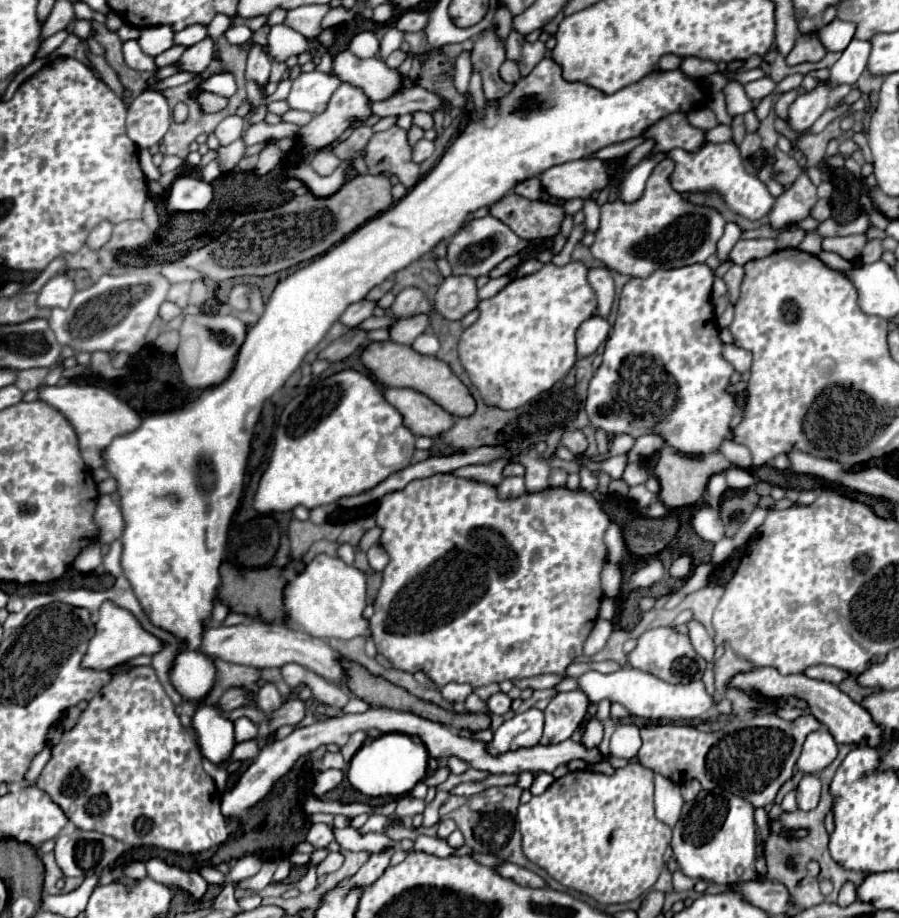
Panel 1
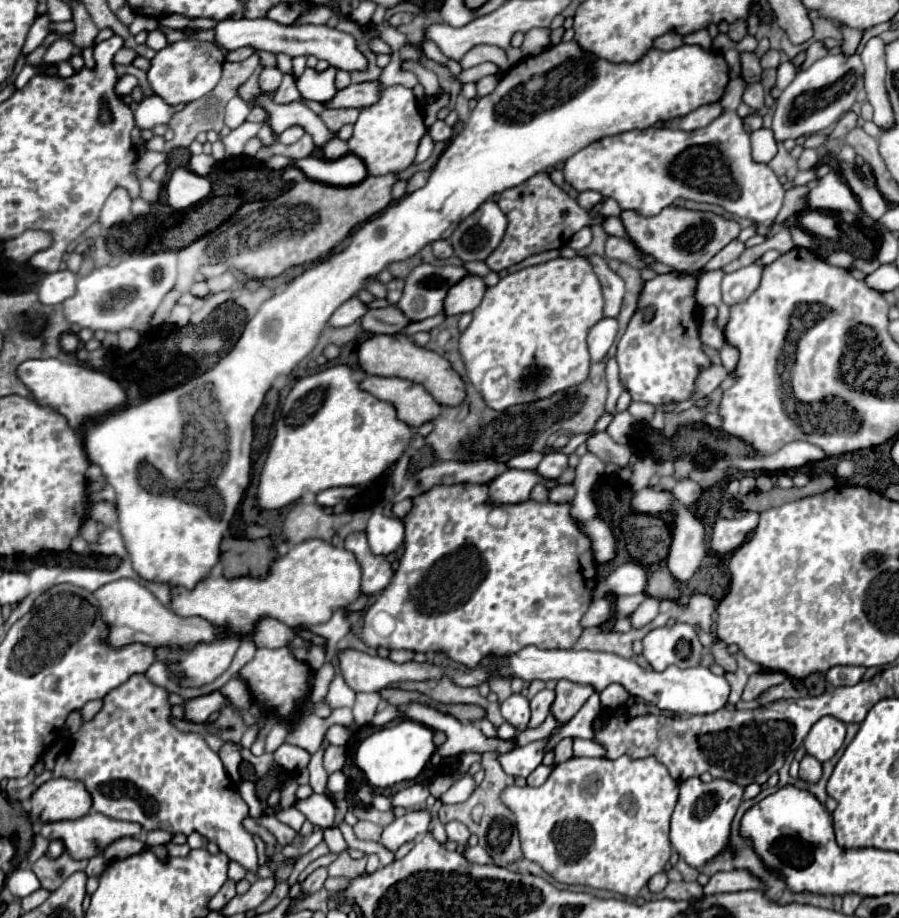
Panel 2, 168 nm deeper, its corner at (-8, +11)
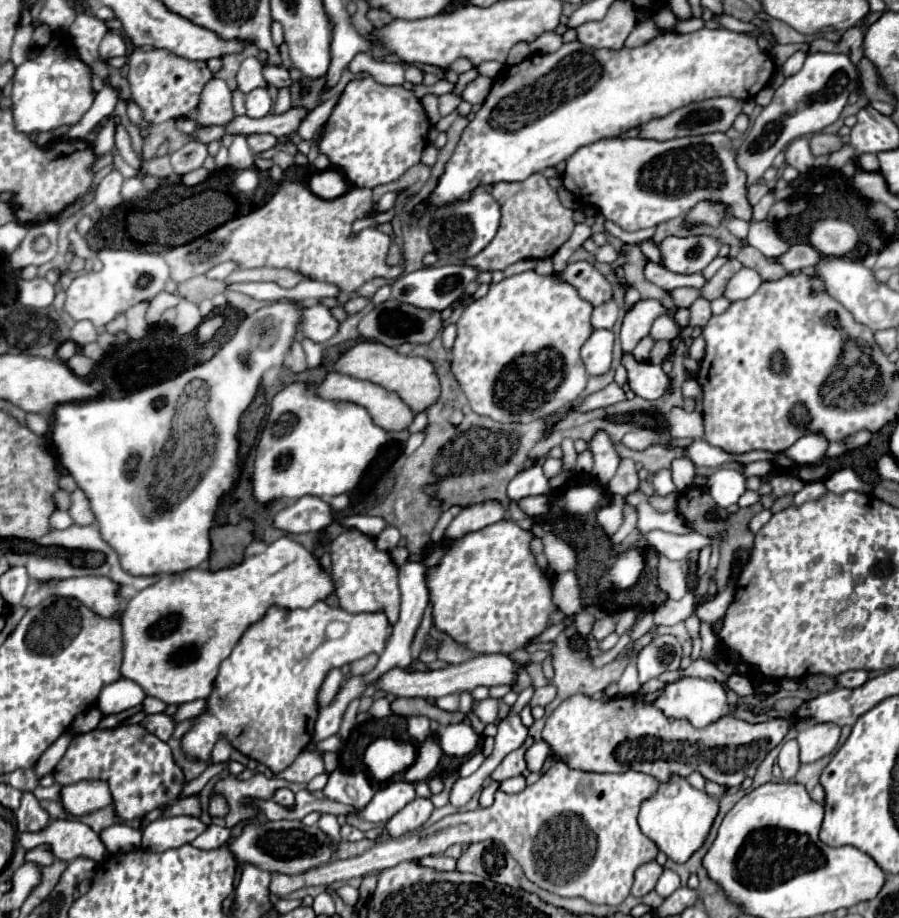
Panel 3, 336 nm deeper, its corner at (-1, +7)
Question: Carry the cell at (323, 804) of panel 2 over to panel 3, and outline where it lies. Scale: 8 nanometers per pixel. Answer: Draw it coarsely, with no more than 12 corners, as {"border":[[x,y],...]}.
{"border":[[276,789],[272,799],[288,807],[294,803],[290,789]]}

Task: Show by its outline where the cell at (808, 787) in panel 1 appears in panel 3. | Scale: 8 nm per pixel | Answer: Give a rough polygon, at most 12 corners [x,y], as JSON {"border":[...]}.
{"border":[[782,741],[778,765],[784,781],[800,769],[798,743]]}

